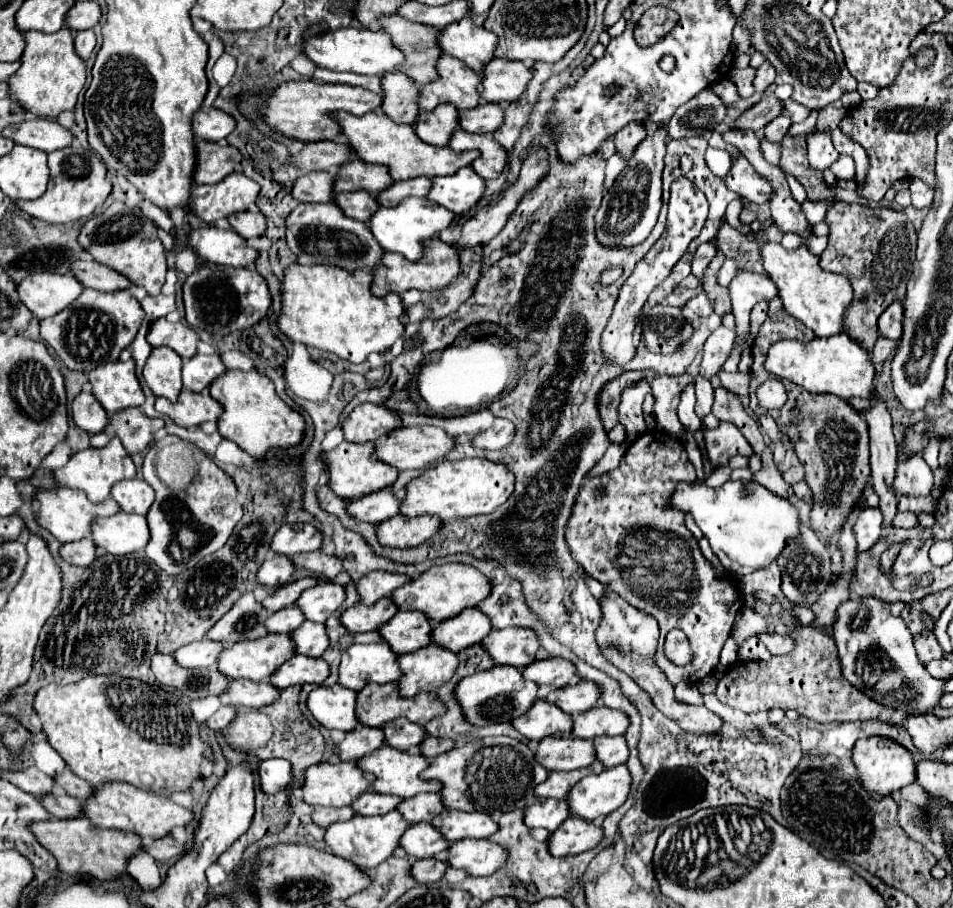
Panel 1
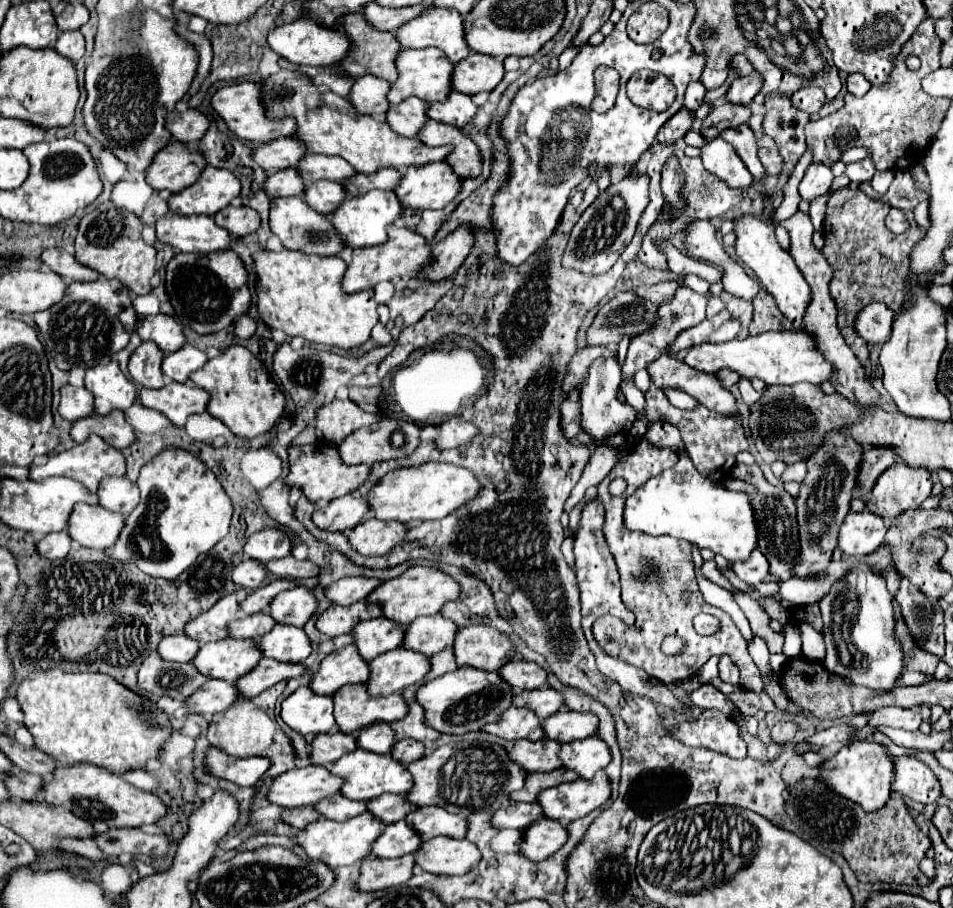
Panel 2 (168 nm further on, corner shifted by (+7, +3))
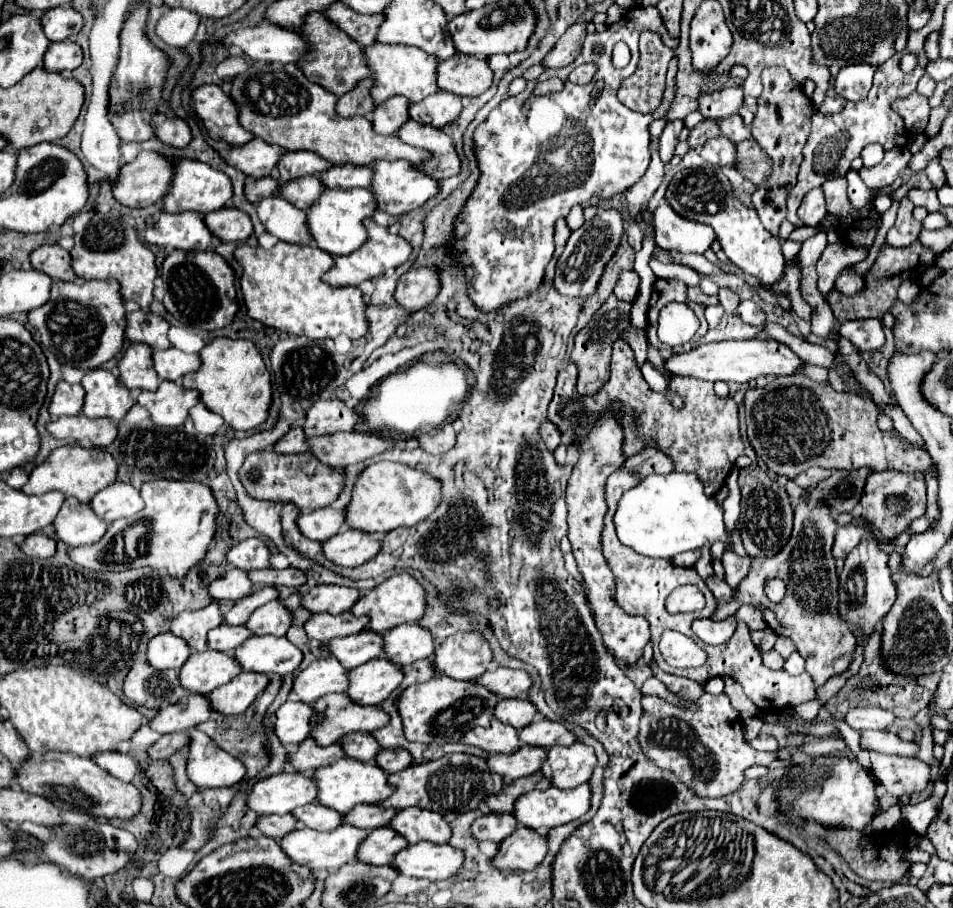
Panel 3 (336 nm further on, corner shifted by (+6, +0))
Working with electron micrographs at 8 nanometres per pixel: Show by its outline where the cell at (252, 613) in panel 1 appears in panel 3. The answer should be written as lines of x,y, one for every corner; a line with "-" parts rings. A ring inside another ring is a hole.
210,603
200,611
184,611
174,621
170,631
182,637
192,649
204,651
208,647
206,633
224,623
224,615
220,611
220,603

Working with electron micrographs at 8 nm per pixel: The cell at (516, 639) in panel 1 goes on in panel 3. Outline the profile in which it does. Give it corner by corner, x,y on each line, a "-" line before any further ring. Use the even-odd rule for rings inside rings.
482,633
450,635
434,653
436,669
452,679
478,679
492,661
490,643

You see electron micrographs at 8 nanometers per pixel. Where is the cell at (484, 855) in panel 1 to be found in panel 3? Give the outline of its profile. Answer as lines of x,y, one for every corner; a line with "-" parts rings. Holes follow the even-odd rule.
416,843
408,845
392,863
408,877
422,877
430,881
450,879
464,865
464,851
448,843

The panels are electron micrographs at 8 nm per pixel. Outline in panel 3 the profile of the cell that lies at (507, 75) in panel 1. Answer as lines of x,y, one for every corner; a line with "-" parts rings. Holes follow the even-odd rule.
454,55
452,59
440,61
438,83
440,89
450,91
460,97
476,97
490,89
494,71
486,59
474,55

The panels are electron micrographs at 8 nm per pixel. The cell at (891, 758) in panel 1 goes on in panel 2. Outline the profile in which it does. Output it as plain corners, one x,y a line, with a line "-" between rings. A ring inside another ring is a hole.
853,742
843,746
835,756
827,758
819,766
819,778
831,788
831,792
859,804
865,812
875,812
883,808
891,794
893,764
887,750
875,742

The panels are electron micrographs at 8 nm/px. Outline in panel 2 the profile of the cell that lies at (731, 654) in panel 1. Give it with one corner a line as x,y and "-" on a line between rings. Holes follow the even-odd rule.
713,656
703,668
701,668
701,674
699,674
699,680
701,682
709,682
711,678
715,678
717,674
719,674
719,670
717,670
717,664
719,664
719,658
717,656

